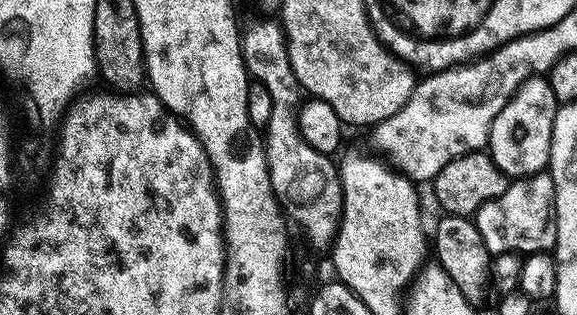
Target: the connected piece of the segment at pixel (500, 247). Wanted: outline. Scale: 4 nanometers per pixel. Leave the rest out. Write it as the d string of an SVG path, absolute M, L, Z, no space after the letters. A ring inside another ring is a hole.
M543 171L530 178L514 179L496 199L484 203L472 220L478 226L486 249L491 255L513 253L531 255L549 254L556 243L554 218L554 184L549 172Z

